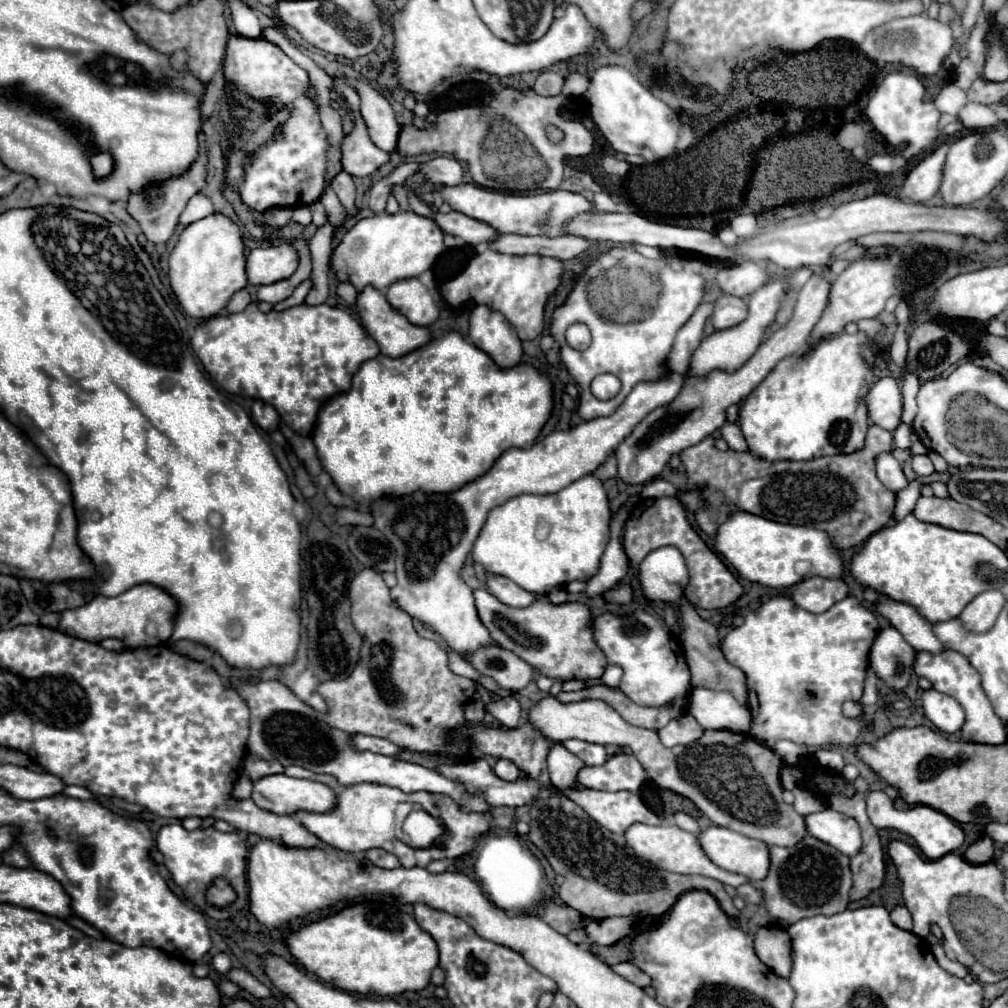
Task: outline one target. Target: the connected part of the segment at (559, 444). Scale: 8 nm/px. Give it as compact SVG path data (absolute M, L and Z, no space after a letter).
M670 373L660 381L640 383L612 417L592 419L570 431L554 431L530 449L508 449L482 477L476 477L450 495L416 491L410 495L384 497L374 503L374 527L382 531L396 551L398 583L392 587L394 591L390 589L390 595L398 607L410 617L428 623L460 655L494 643L478 617L472 589L460 575L460 569L472 551L490 509L522 493L558 493L576 479L594 473L608 453L614 451L624 437L628 437L630 429L634 429L638 421L642 421L652 409L668 405L678 395L684 385L684 377L686 375Z

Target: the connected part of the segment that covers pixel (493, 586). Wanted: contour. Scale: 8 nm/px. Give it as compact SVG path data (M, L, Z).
M486 575L486 589L498 597L502 603L510 607L528 607L536 601L536 595L522 589L520 585L514 585L514 581L498 575Z

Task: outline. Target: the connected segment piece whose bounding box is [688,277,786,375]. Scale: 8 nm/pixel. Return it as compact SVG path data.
M774 277L770 283L766 283L758 291L754 291L750 295L750 301L748 301L750 309L748 309L746 321L742 321L736 327L730 327L730 329L724 329L724 331L716 331L710 337L702 339L700 347L694 351L694 355L690 359L688 375L708 375L714 369L736 371L738 367L742 367L752 357L756 347L760 345L764 329L774 323L774 317L776 317L776 313L780 309L780 301L782 301L784 293L786 293L786 277Z

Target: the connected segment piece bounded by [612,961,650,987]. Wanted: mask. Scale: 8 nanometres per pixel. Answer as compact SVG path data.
M628 961L618 963L618 965L612 965L612 971L618 973L620 977L624 977L624 979L630 979L630 981L632 981L634 985L638 985L638 987L646 987L646 985L650 985L650 977L648 977L646 973L642 973L636 965L628 963Z

